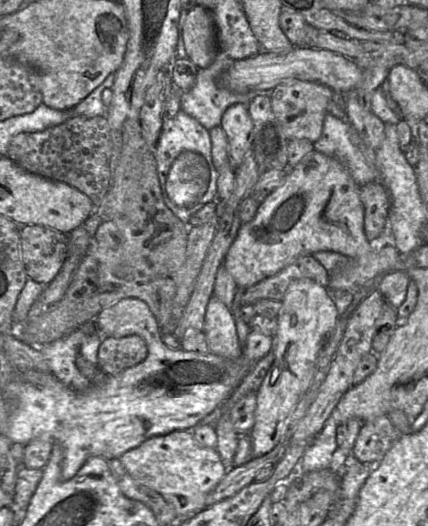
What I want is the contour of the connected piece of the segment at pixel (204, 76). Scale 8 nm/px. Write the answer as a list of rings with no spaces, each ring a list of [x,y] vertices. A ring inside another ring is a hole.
[[[218,53],[214,61],[206,68],[198,68],[193,87],[180,94],[180,108],[197,120],[204,128],[210,130],[220,126],[221,118],[228,107],[242,103],[248,105],[259,94],[270,92],[235,93],[223,87],[219,78],[235,61]]]

